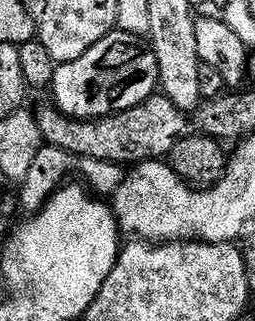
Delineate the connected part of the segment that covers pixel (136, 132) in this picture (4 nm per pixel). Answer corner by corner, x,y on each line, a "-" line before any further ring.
153,94
148,100
139,102
132,109
111,114
93,122
71,120
60,113
57,108
47,106
36,110
36,117
40,132
49,145
69,150
74,155
83,156
83,158
107,160
117,164
124,163
124,160
143,162
165,159
169,157
179,139
187,137
192,130
189,115
178,109
163,94

